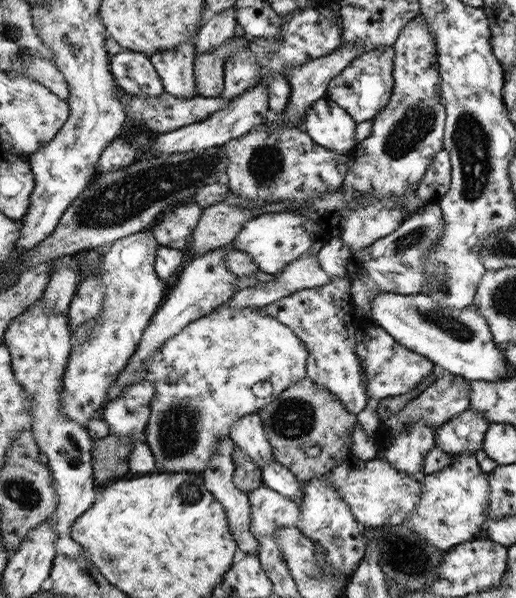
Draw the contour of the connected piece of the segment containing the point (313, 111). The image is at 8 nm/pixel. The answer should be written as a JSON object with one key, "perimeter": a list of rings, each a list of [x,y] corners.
{"perimeter":[[[324,96],[312,103],[303,116],[302,129],[318,145],[349,154],[355,146],[357,122],[334,99]]]}

